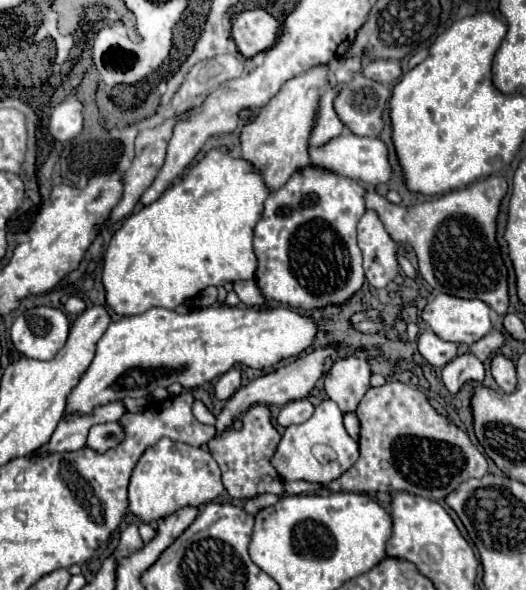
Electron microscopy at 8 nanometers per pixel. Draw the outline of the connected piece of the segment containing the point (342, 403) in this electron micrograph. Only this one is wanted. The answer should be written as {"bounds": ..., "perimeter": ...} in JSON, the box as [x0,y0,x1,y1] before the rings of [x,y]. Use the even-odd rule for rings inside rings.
{"bounds":[324,351,370,411],"perimeter":[[[356,351],[354,357],[336,361],[324,379],[324,389],[342,411],[356,411],[362,395],[370,389],[368,353]]]}

